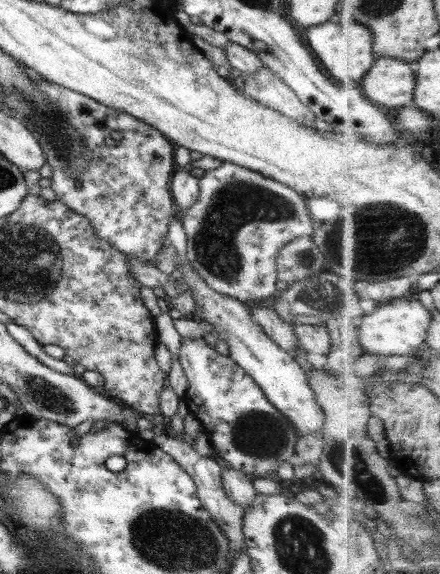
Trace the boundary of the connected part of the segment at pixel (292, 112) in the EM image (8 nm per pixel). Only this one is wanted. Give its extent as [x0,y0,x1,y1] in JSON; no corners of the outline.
[240,66,319,125]

